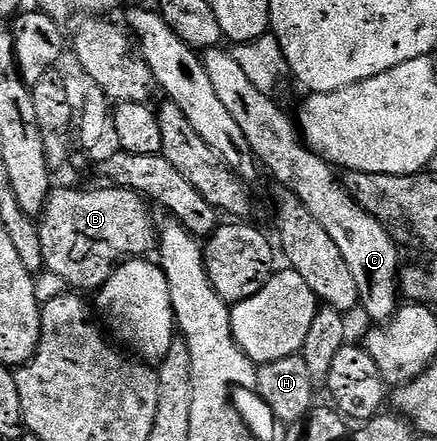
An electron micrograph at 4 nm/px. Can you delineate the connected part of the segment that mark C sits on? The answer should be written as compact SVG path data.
M212 49L201 55L205 73L209 73L209 81L217 97L225 104L225 109L229 109L230 116L245 133L252 153L264 168L267 166L268 173L275 178L274 182L290 189L309 213L321 221L337 249L341 249L341 257L345 257L357 281L359 302L372 319L370 322L375 325L388 323L401 306L401 262L399 247L391 240L392 232L347 192L341 179L335 176L338 175L336 168L307 146L296 120L292 116L290 119L271 100L274 98L268 92L257 89L257 85L249 81L230 50L223 50Z

